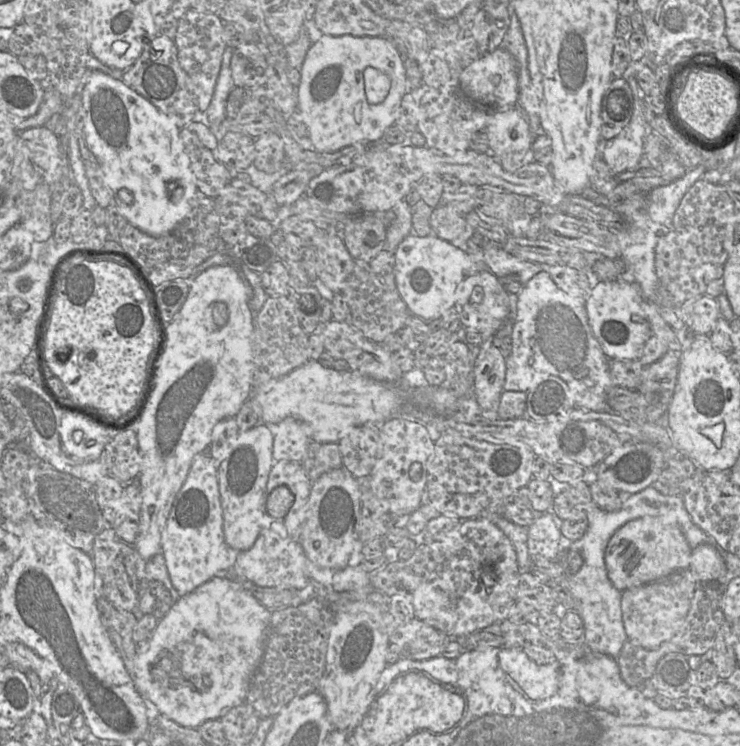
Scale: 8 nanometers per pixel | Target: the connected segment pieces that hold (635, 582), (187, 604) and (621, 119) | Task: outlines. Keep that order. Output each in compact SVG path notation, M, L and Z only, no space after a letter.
M644 516L627 522L611 536L605 550L605 567L614 587L624 592L688 569L691 554L692 550L679 528L665 524L658 517Z
M215 576L193 592L181 596L167 614L158 621L156 629L148 643L137 646L134 683L140 694L146 699L148 709L155 708L159 713L184 727L198 728L204 722L220 719L229 709L245 703L252 676L259 667L264 654L271 615L272 612L270 610L246 591L238 582L229 577Z
M623 77L613 78L601 101L601 139L610 141L619 135L631 120L634 98Z

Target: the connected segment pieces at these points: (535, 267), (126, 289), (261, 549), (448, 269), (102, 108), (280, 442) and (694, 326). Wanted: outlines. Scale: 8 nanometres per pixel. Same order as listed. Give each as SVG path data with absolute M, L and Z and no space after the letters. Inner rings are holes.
M478 237L482 241L482 251L486 269L498 278L507 275L517 275L521 285L524 285L517 296L517 313L512 331L512 347L506 358L506 373L503 391L525 392L530 387L549 376L561 378L569 387L576 407L590 411L610 411L606 396L614 385L610 375L610 360L604 355L601 347L591 332L588 323L586 301L570 296L559 289L548 272L542 271L541 265L518 259L505 252L502 245Z
M82 257L69 259L58 276L56 294L44 342L46 377L53 390L62 398L70 398L74 403L90 405L111 418L119 418L135 407L145 385L146 370L150 354L157 338L157 327L150 313L148 295L138 277L129 268L110 262L92 261Z
M263 528L251 548L238 553L235 561L237 571L249 581L262 588L300 590L308 585L306 575L307 556L300 537L292 542L289 535L280 537L268 528Z
M411 233L396 249L394 276L397 290L410 314L424 321L440 318L454 308L456 289L468 275L470 275L468 254L434 234L419 237Z
M88 71L80 96L86 144L99 161L103 182L111 192L119 213L128 223L150 235L164 235L174 230L193 210L193 200L198 191L189 157L180 138L180 128L121 79L102 71ZM169 182L180 184L181 198L178 201L170 200L167 195Z
M287 417L277 423L273 443L274 461L303 462L311 442L307 424L295 417Z
M706 294L680 304L677 311L693 334L709 335L720 317L717 299Z

